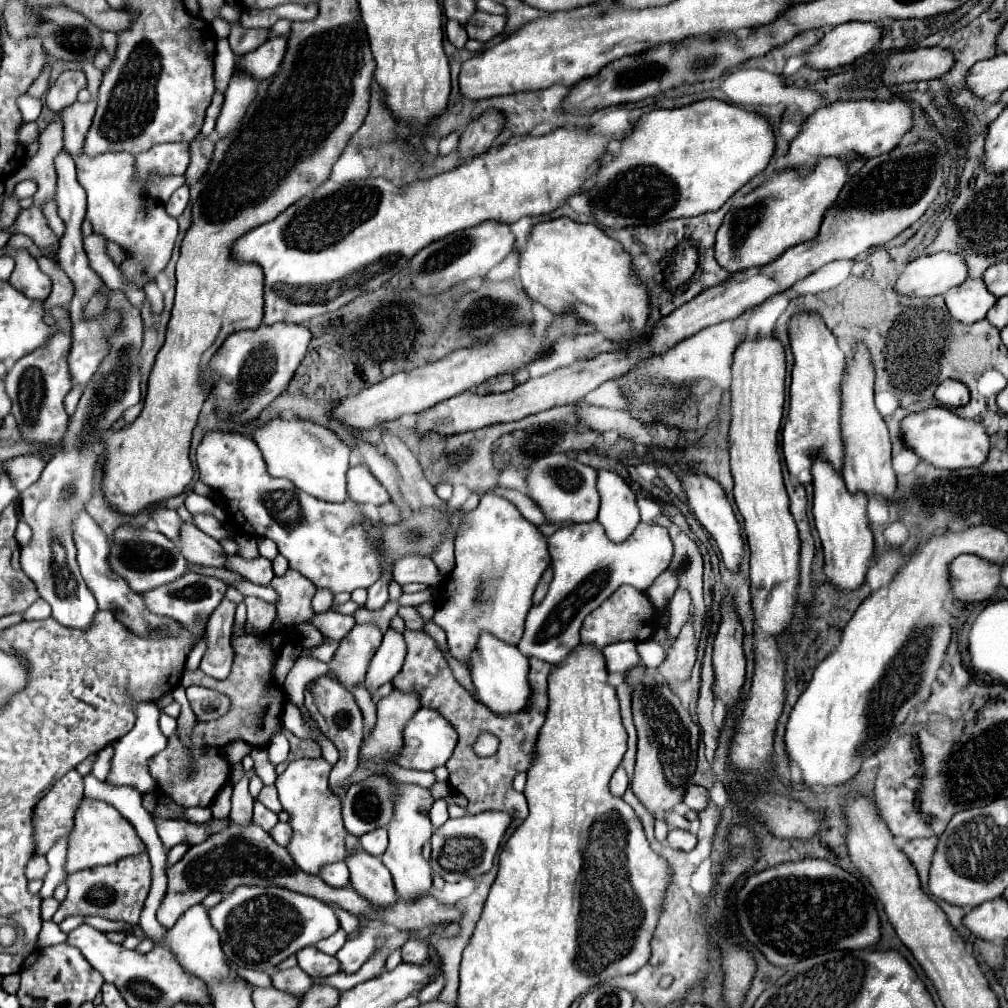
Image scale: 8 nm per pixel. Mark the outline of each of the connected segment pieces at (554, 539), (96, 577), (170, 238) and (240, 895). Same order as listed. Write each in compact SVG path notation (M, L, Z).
M598 520L556 530L548 538L548 550L552 556L554 580L550 582L546 598L530 608L518 650L528 658L550 664L558 664L576 644L580 644L580 626L592 610L624 584L646 592L670 566L674 552L670 534L662 526L640 522L624 542L612 542Z
M82 510L78 512L78 516L74 518L74 524L72 524L72 538L74 538L74 546L78 550L78 566L80 566L80 574L82 578L86 580L90 592L96 596L98 600L98 608L100 610L108 610L116 616L116 620L120 624L124 624L130 632L134 632L136 636L156 636L156 638L162 638L162 636L174 636L182 630L182 624L178 624L176 620L168 618L168 616L158 616L154 612L150 612L146 608L146 602L142 598L142 594L134 592L126 580L122 580L122 576L118 576L110 562L108 562L108 556L110 556L110 542L106 538L106 534L100 530L100 526Z
M106 152L100 156L82 154L76 158L76 170L78 170L78 182L88 194L86 218L92 222L92 228L96 234L106 236L106 240L118 242L124 248L128 258L120 264L120 270L142 288L148 278L154 278L154 274L164 270L164 266L168 264L172 256L174 240L178 234L178 222L166 214L164 204L160 200L154 200L152 196L140 196L138 184L134 182L134 156L132 154L128 152Z
M238 886L208 916L222 938L224 954L238 966L260 972L270 972L300 948L314 946L340 928L332 906L276 886Z

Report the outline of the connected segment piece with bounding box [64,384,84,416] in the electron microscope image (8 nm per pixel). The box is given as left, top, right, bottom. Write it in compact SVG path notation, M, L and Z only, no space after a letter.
M74 384L72 390L66 394L66 398L64 398L64 410L66 410L68 416L72 416L72 414L76 412L78 400L80 400L80 396L82 396L82 388L84 388L82 384Z

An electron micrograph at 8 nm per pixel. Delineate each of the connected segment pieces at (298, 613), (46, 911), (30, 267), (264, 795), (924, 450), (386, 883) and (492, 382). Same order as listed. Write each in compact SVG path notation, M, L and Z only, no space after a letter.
M288 570L286 576L274 576L270 586L280 594L276 608L284 624L302 624L312 616L310 602L316 594L316 588L302 574Z
M48 896L46 900L42 900L42 920L50 920L54 916L54 912L58 910L60 902L54 896Z
M6 252L16 260L16 268L10 276L10 286L24 292L24 296L44 302L50 296L52 280L38 268L36 260L28 252Z
M264 786L256 798L258 802L262 802L266 808L270 808L272 812L282 812L282 804L278 800L278 792L276 792L276 786Z
M944 406L928 408L920 414L910 414L900 424L904 442L908 448L912 448L920 460L934 464L938 468L946 470L962 470L962 468L974 468L982 466L988 460L988 448L990 448L990 436L982 424L976 420L966 420L956 416L952 410Z
M356 848L344 858L344 862L350 870L350 884L356 886L358 894L362 894L366 900L380 908L396 902L392 876L380 858Z
M500 374L496 378L486 380L484 384L478 386L478 394L490 394L490 392L508 392L516 386L514 374Z

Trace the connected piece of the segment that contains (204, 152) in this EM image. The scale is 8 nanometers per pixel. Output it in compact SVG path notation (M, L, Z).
M198 134L192 142L190 142L190 166L186 170L186 184L194 184L202 178L202 174L208 168L208 162L212 158L212 150L214 150L214 142L202 134Z

